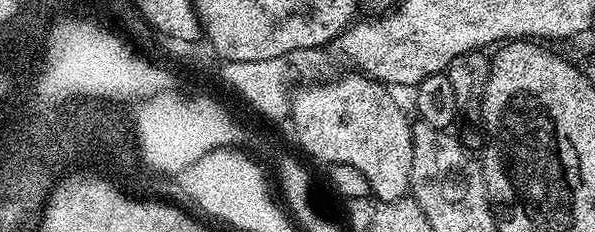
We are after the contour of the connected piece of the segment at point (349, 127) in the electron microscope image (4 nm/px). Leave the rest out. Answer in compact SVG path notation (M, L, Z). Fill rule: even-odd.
M350 74L327 84L310 84L293 93L290 101L289 119L294 119L294 132L302 143L302 148L310 156L323 160L326 166L343 164L356 166L364 178L368 178L371 193L379 200L401 200L409 193L412 174L412 120L402 113L400 105L387 85L371 80L365 74Z

